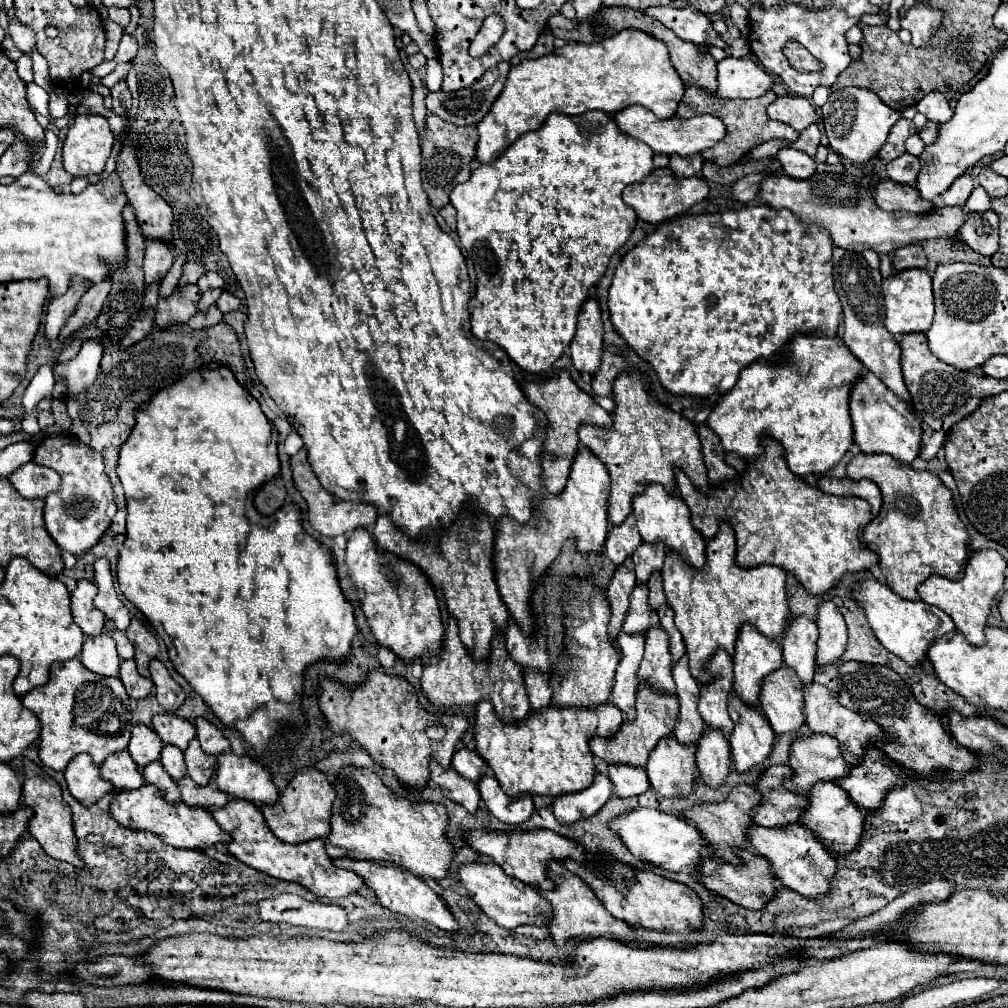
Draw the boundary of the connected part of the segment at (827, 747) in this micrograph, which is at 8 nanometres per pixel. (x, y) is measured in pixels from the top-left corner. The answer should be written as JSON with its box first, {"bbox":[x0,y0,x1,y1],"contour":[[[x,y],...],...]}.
{"bbox":[788,734,850,796],"contour":[[[820,734],[794,740],[792,754],[790,754],[790,766],[794,770],[794,776],[792,780],[788,780],[788,788],[802,796],[810,796],[812,786],[818,782],[838,782],[846,778],[850,772],[850,764],[842,756],[840,742],[834,740],[832,736],[820,736]]]}

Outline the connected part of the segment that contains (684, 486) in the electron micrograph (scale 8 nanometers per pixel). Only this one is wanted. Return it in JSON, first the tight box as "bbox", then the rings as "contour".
{"bbox":[676,438,878,596],"contour":[[[764,438],[764,444],[766,444],[764,454],[758,460],[750,462],[746,472],[740,474],[738,480],[730,480],[720,488],[710,488],[712,494],[708,496],[698,494],[688,476],[682,470],[676,470],[678,492],[690,508],[690,520],[696,532],[704,536],[704,540],[712,540],[718,534],[722,522],[730,524],[732,530],[736,532],[736,548],[738,548],[736,564],[740,568],[756,568],[762,564],[780,566],[784,572],[794,574],[796,580],[806,588],[806,592],[814,596],[834,590],[844,574],[866,572],[874,564],[878,564],[878,556],[866,546],[862,546],[858,540],[862,538],[862,530],[866,528],[866,524],[872,520],[870,504],[856,496],[840,498],[824,494],[818,488],[812,488],[810,484],[806,484],[802,478],[794,476],[788,470],[780,444],[776,444],[772,438]]]}

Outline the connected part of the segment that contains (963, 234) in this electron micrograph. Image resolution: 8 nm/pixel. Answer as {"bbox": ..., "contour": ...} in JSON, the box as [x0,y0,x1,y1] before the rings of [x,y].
{"bbox":[958,212,998,256],"contour":[[[970,212],[958,230],[960,240],[982,256],[992,256],[998,250],[998,216],[990,212]]]}

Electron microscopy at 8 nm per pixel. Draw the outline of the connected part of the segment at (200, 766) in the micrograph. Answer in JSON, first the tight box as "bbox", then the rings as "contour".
{"bbox":[184,738,216,786],"contour":[[[196,738],[186,748],[184,760],[186,760],[186,766],[188,766],[188,776],[198,786],[210,784],[210,778],[212,778],[214,768],[216,768],[216,756],[208,756],[206,752],[202,752],[202,748],[200,748]]]}

